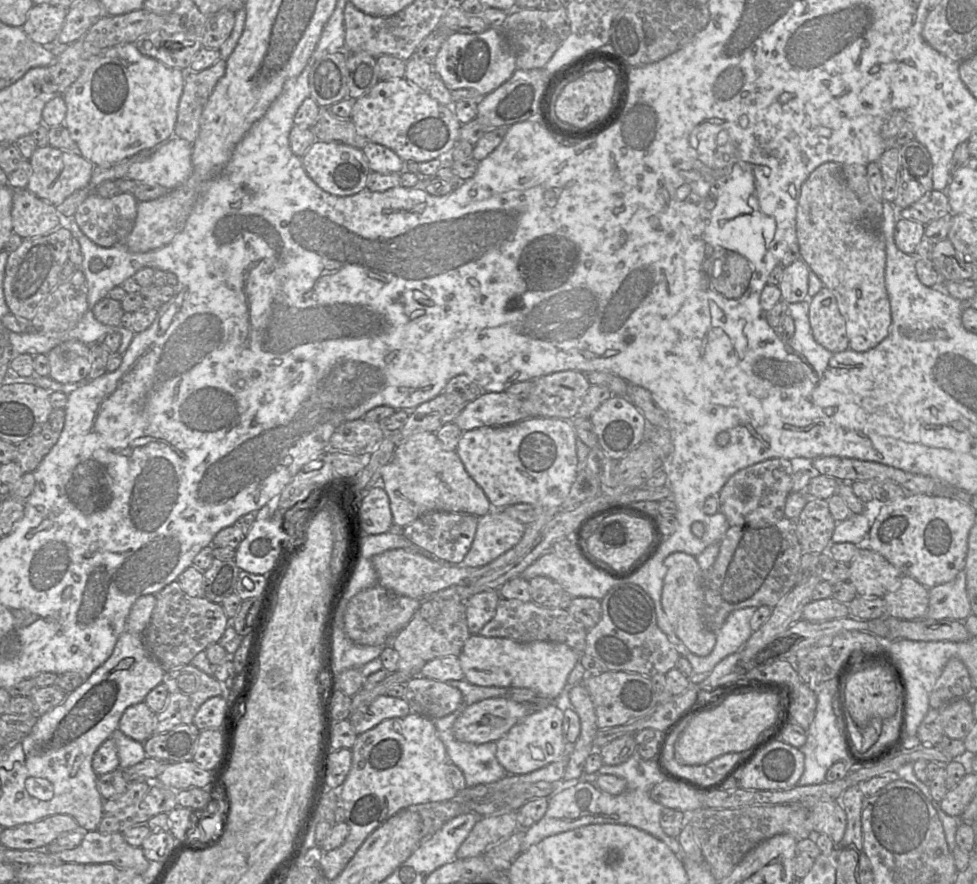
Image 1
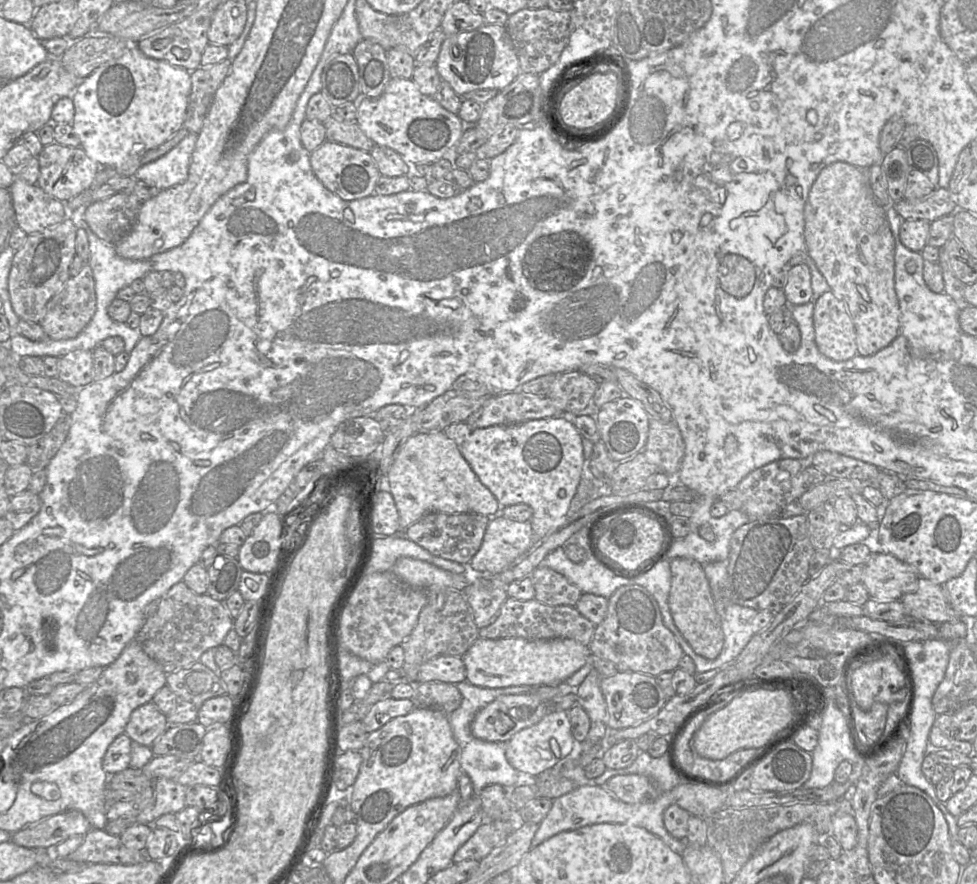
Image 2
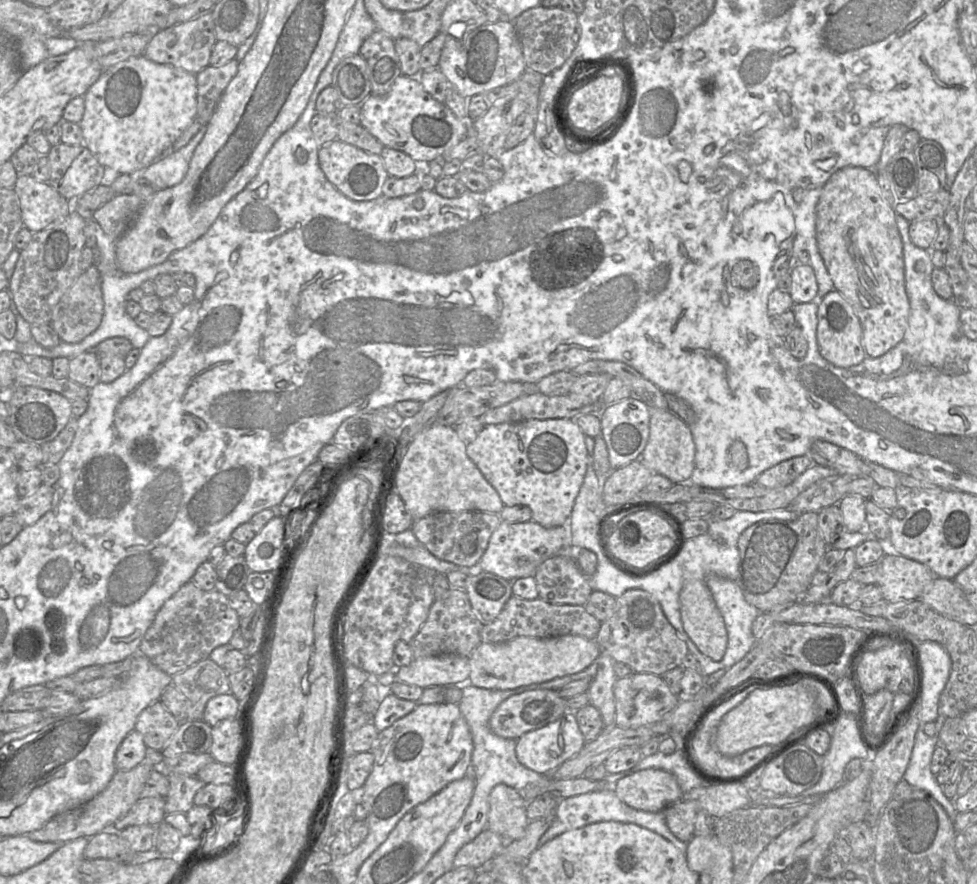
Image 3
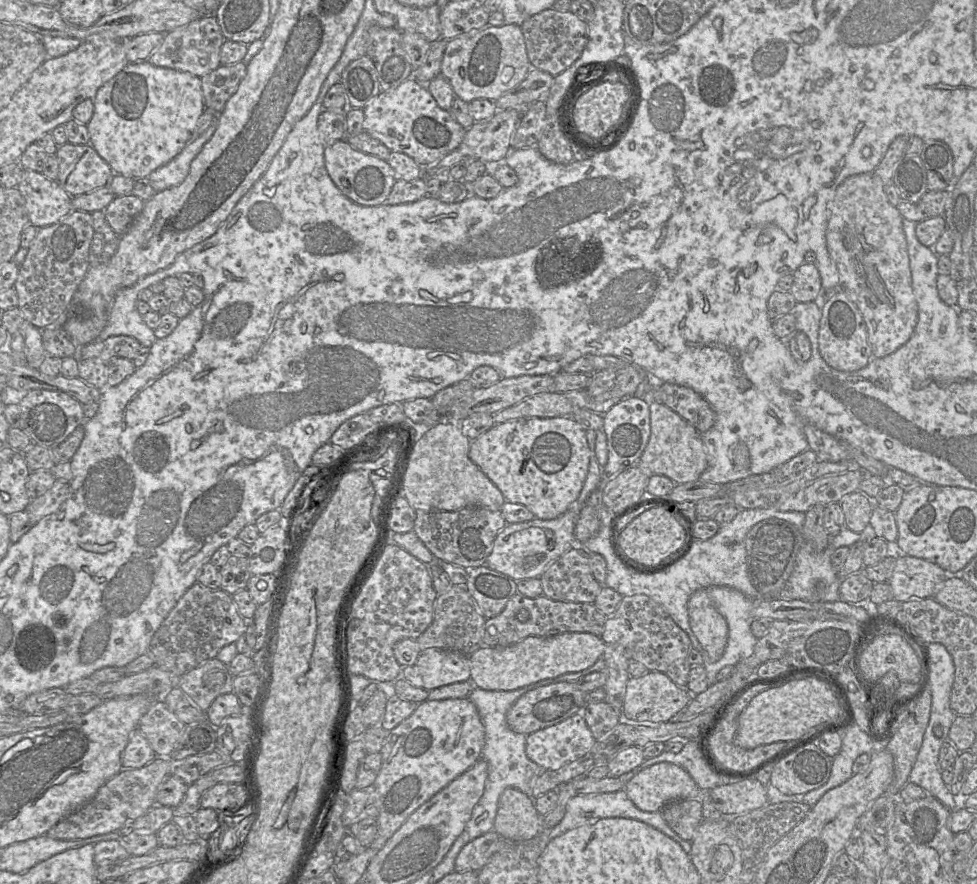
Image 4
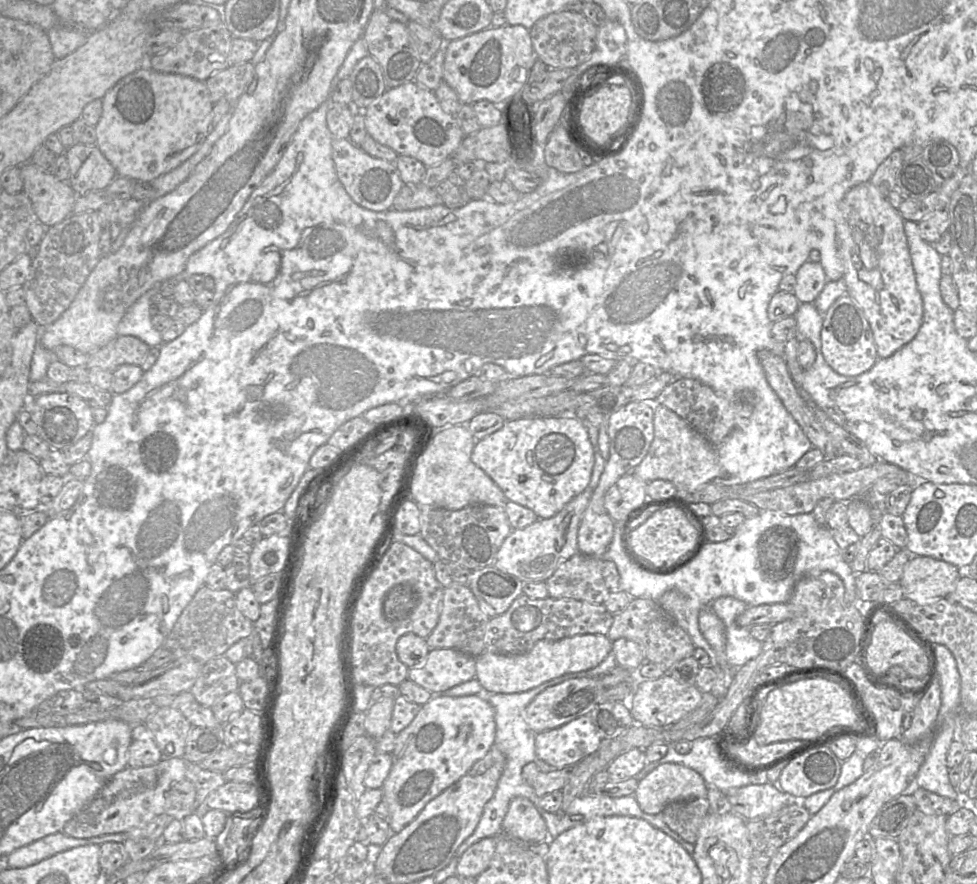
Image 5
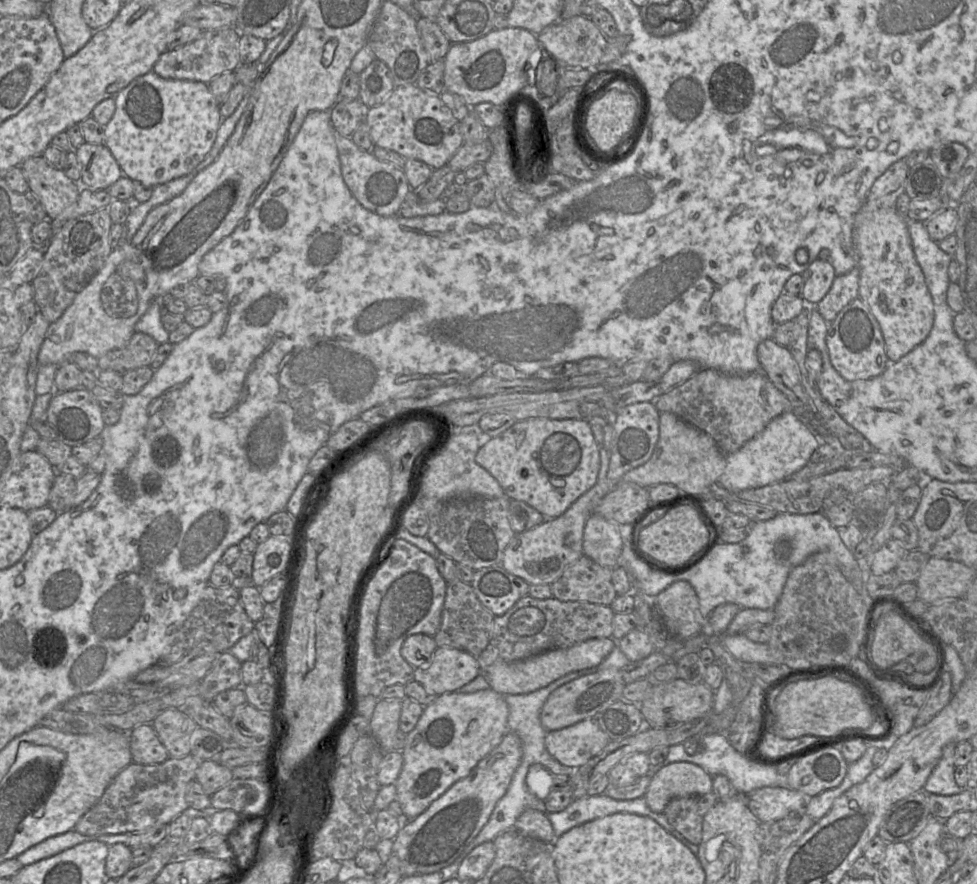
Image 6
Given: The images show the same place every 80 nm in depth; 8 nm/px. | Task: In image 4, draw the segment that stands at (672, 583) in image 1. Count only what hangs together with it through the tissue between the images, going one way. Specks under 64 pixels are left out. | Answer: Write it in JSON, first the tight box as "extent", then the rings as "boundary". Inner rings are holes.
{"extent":[688,589,728,662],"boundary":[[[707,589],[695,591],[688,599],[690,627],[712,662],[719,661],[728,641],[728,625],[712,603]]]}

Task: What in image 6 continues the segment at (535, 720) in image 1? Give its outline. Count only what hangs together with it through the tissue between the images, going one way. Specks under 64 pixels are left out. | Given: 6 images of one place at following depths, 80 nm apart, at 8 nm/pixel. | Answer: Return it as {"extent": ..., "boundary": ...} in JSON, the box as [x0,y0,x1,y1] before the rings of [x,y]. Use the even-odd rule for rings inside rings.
{"extent":[545,717,610,768],"boundary":[[[588,717],[571,726],[548,731],[545,747],[561,764],[579,768],[598,755],[610,741],[595,718]]]}

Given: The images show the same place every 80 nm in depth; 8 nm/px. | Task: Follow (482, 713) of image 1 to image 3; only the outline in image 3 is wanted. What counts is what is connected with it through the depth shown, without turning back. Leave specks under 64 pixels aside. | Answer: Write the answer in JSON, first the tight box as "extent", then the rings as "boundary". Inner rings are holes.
{"extent":[489,690,567,740],"boundary":[[[529,690],[501,702],[489,719],[489,728],[499,737],[517,740],[523,734],[554,722],[566,713],[567,699],[561,697],[556,690]]]}

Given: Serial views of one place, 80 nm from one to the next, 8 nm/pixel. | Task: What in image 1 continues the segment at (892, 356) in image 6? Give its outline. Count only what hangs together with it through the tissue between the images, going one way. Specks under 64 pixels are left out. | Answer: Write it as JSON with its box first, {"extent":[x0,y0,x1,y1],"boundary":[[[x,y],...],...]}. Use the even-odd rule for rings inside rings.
{"extent":[796,163,892,352],"boundary":[[[824,163],[804,181],[796,230],[801,260],[838,299],[846,321],[849,349],[866,352],[875,348],[888,336],[892,324],[885,285],[885,243],[880,232],[866,225],[863,206],[846,184],[842,165]]]}

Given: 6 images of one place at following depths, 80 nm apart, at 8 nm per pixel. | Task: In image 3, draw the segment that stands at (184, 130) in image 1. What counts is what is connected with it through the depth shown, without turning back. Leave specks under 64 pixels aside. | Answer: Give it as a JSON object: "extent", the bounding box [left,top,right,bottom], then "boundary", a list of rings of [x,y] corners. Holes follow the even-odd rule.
{"extent":[196,60,238,127],"boundary":[[[231,60],[221,66],[209,65],[196,74],[197,116],[196,120],[206,127],[226,87],[238,72],[238,61]]]}

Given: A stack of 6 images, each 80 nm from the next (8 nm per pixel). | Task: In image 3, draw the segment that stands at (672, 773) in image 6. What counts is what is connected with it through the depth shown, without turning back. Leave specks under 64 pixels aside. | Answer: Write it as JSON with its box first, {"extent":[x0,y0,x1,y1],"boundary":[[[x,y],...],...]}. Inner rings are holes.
{"extent":[613,768,683,811],"boundary":[[[659,768],[625,776],[614,784],[613,790],[621,801],[642,811],[664,811],[683,796],[676,777]]]}

